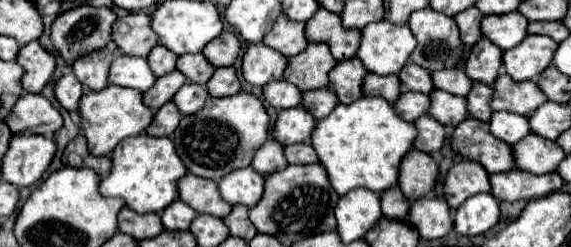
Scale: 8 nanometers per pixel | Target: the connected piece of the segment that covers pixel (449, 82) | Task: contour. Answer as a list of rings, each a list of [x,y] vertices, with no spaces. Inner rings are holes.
[[[446,68],[440,72],[432,72],[432,80],[438,90],[450,92],[454,96],[466,96],[474,84],[462,68]]]

